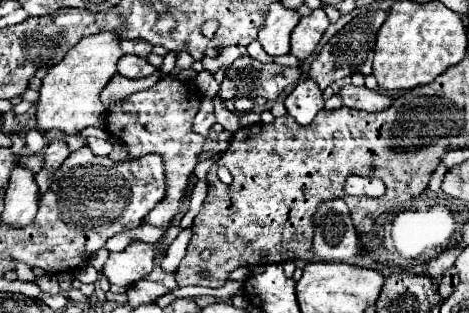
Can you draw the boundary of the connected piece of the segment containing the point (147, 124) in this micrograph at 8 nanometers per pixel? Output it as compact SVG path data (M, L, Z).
M163 77L155 87L147 91L133 93L131 97L123 99L117 103L117 111L107 113L107 129L115 137L119 137L123 143L129 147L129 155L147 155L147 153L157 153L163 157L165 167L167 167L167 191L165 197L151 209L149 217L145 217L143 223L161 227L167 231L171 227L173 217L179 211L181 199L185 195L189 177L197 165L197 157L205 147L205 137L193 131L193 119L199 111L203 95L199 95L199 89L193 85L183 85L173 77Z

